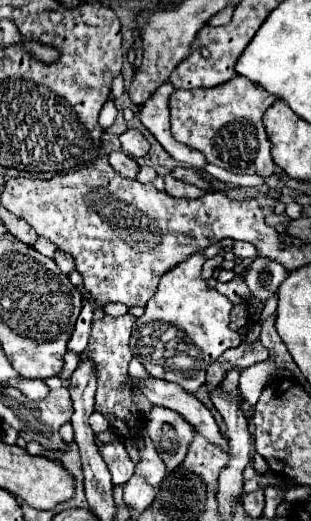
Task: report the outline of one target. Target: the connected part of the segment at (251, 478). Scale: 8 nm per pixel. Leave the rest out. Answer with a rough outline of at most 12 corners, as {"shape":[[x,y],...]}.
{"shape":[[252,465],[242,473],[244,493],[266,489],[284,487],[284,480],[274,473],[258,475]]}

